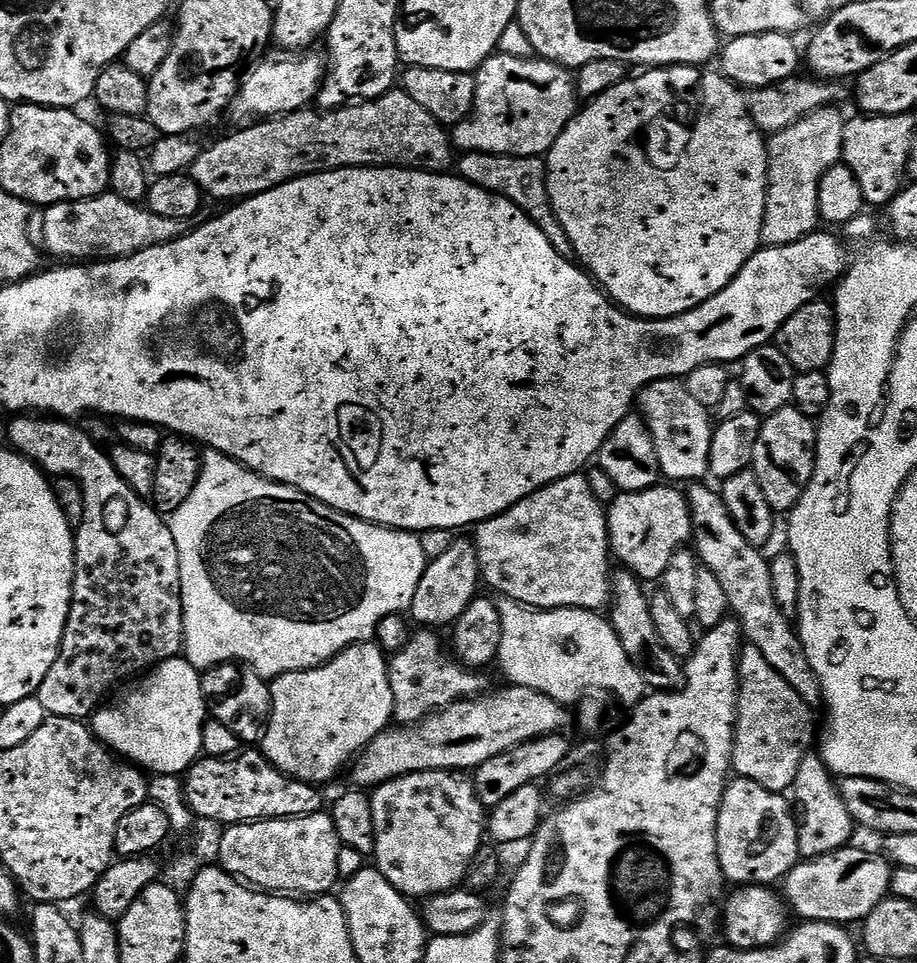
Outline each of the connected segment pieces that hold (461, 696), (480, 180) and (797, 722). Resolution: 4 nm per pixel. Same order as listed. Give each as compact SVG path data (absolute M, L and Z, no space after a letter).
M420 630L413 640L408 640L388 661L390 690L394 690L394 720L400 726L415 726L421 720L451 704L480 698L489 691L488 680L479 671L465 668L455 655L440 641L436 630Z
M465 152L459 157L460 179L491 192L493 196L501 196L514 206L524 211L534 223L550 238L554 250L566 257L573 255L570 238L566 238L566 230L562 230L562 222L552 209L548 197L548 165L538 156L503 156L502 154L486 154L485 152Z
M751 646L740 653L740 690L736 702L736 738L732 741L732 766L737 777L758 782L771 792L787 793L798 778L798 768L809 755L812 744L812 716L810 705L762 658L762 650Z

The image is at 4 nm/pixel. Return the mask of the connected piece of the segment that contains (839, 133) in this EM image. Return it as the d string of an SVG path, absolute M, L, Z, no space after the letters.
M839 107L820 108L814 114L794 122L786 130L775 133L768 145L768 197L762 222L761 241L777 248L798 242L817 231L821 223L818 214L818 182L830 166L841 163L844 155L844 125L846 116Z

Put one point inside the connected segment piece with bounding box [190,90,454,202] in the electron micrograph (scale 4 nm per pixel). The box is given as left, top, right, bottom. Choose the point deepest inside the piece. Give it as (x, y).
(392, 130)

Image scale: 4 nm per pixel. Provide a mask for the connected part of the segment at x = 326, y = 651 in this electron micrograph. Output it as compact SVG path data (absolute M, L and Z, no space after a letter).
M211 450L205 451L202 456L200 465L200 477L194 486L194 491L190 493L190 498L186 498L186 502L182 502L182 506L178 506L178 510L174 510L170 514L168 520L168 528L174 534L174 546L178 546L178 562L180 563L180 573L182 574L182 606L184 607L184 650L183 655L192 663L195 668L207 670L213 668L215 664L227 664L229 662L239 662L249 664L250 667L256 669L259 676L265 678L275 678L282 674L290 674L291 672L301 672L302 670L310 670L322 666L327 660L332 660L341 652L346 650L352 644L362 644L373 639L372 636L376 632L376 627L383 622L387 616L392 616L395 612L407 613L414 602L414 590L418 590L418 582L422 582L422 574L424 569L428 567L430 561L425 556L422 550L422 542L419 535L411 532L402 532L399 528L384 528L381 524L371 524L365 520L359 520L353 516L347 516L344 512L334 510L330 506L326 506L322 502L318 502L318 498L314 498L310 494L306 494L302 490L298 490L289 484L280 484L277 480L267 480L258 472L253 472L252 469L244 467L236 460L231 460L226 454L214 452Z

